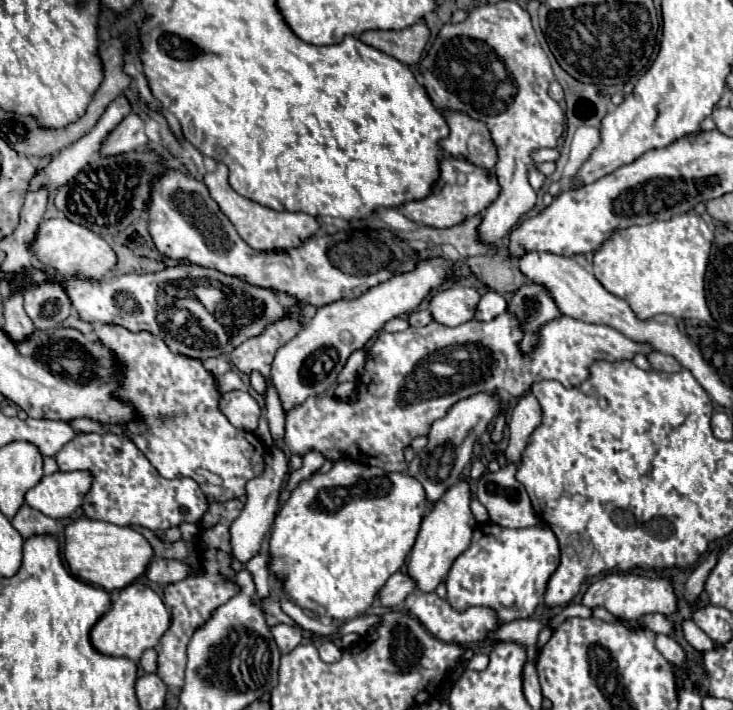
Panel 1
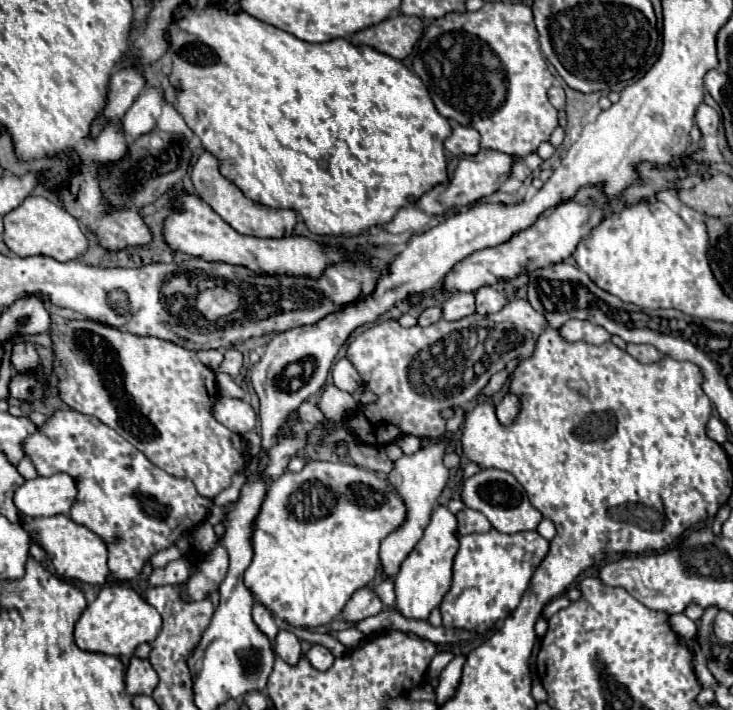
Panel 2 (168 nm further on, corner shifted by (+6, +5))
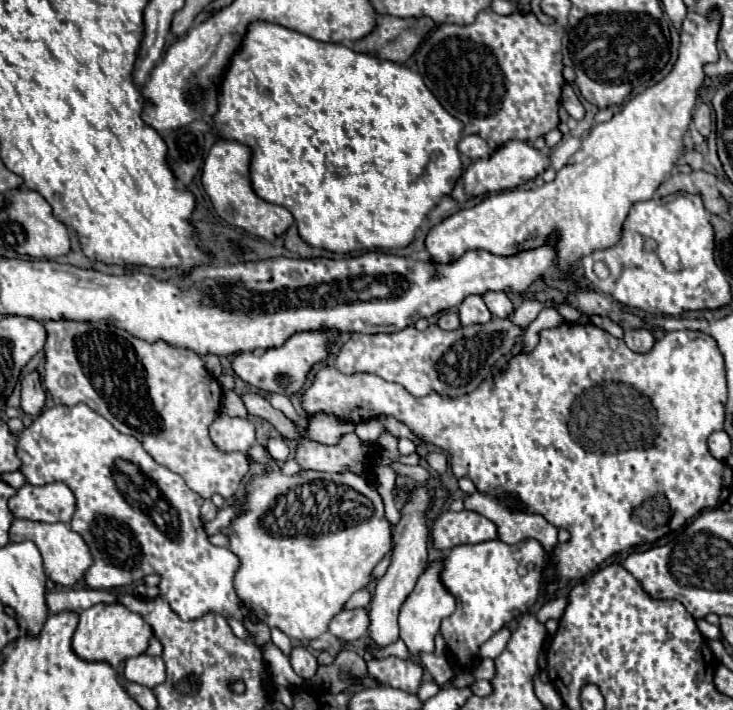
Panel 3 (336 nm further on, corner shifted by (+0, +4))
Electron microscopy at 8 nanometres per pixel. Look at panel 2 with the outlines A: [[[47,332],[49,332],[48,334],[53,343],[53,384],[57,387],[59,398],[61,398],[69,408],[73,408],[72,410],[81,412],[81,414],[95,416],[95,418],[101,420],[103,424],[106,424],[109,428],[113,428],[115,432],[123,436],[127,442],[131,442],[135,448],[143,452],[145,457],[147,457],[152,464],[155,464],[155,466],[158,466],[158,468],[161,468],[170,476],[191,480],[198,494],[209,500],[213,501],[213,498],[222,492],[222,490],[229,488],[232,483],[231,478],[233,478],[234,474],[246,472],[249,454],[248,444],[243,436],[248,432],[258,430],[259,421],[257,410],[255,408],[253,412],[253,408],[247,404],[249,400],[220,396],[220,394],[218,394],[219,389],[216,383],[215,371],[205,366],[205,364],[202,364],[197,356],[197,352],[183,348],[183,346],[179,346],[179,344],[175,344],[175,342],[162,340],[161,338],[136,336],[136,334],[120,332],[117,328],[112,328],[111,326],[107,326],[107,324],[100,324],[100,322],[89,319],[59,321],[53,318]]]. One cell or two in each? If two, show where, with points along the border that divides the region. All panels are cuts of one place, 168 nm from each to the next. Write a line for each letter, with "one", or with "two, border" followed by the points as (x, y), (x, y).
A: two, border (221, 396), (212, 406), (212, 415), (242, 437)

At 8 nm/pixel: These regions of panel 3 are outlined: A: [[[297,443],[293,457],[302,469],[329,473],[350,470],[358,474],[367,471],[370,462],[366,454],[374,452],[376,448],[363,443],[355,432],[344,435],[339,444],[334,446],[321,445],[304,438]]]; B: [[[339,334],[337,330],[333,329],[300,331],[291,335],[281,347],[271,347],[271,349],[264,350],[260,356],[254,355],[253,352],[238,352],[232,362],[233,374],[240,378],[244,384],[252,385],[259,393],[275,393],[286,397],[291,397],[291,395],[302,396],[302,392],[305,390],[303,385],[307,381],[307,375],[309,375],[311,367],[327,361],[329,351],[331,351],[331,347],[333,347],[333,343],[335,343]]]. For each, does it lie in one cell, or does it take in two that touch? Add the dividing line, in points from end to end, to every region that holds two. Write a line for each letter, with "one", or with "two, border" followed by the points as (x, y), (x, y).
A: one
B: one

